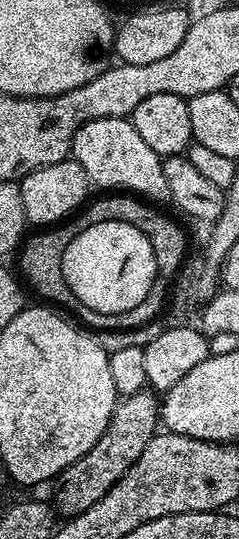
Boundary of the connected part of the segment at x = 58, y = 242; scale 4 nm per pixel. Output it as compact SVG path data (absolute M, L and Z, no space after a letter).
M100 194L100 197L96 201L94 200L79 213L79 216L81 215L80 222L76 221L76 218L69 218L55 226L33 231L36 233L33 236L31 233L24 240L18 249L18 257L20 256L19 275L29 289L32 287L44 299L41 301L47 302L65 313L73 312L73 314L68 314L75 317L85 329L140 328L143 324L150 323L159 312L161 315L165 311L166 301L170 296L169 281L167 284L164 278L156 279L154 286L150 286L150 294L146 294L146 298L142 298L142 302L138 302L138 306L134 306L134 310L123 312L117 316L100 316L98 310L90 310L90 306L82 306L82 302L78 302L78 298L74 298L74 290L70 290L70 286L64 284L64 275L60 269L60 259L64 257L66 246L70 246L72 239L80 233L82 225L87 226L98 222L110 222L111 220L130 222L130 226L138 226L138 230L142 230L142 234L146 234L146 238L150 238L150 246L154 250L154 258L156 259L159 275L172 278L179 273L185 263L184 255L188 252L188 240L184 237L183 230L166 213L159 212L156 209L159 207L153 206L149 201L135 194Z

